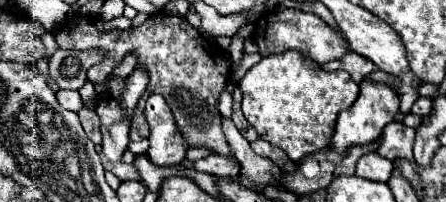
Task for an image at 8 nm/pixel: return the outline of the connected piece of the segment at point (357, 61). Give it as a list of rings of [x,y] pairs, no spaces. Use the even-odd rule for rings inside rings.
[[[347,52],[341,60],[337,60],[337,62],[331,62],[331,64],[327,64],[325,66],[327,70],[337,70],[337,68],[343,68],[343,70],[347,70],[351,76],[353,76],[353,80],[359,84],[365,76],[369,76],[371,72],[375,72],[377,70],[377,66],[371,62],[371,60],[367,60],[367,58],[363,58],[363,56],[359,56],[359,54],[355,54],[355,52]]]

